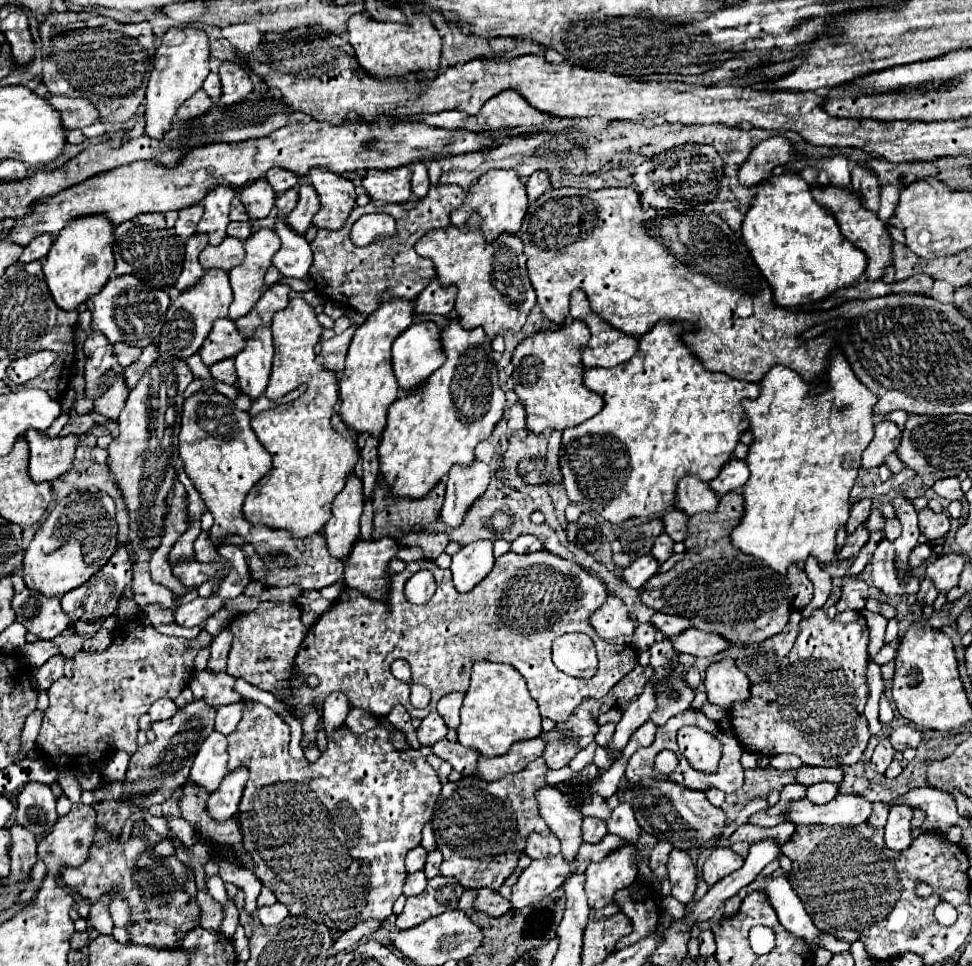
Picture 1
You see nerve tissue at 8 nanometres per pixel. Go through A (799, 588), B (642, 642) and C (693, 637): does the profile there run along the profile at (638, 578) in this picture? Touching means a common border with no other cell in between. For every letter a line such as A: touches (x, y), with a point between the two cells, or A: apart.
A: touches (649, 578)
B: apart
C: apart

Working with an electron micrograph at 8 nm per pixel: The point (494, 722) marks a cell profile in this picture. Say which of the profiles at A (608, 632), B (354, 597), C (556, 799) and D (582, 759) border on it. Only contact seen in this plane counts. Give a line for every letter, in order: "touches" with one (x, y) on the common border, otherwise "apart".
A: apart
B: touches (516, 670)
C: apart
D: apart

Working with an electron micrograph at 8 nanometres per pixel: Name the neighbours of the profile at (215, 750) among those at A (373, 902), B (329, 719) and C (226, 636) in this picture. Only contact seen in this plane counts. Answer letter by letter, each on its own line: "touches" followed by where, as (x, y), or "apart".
A: touches (227, 753)
B: apart
C: apart

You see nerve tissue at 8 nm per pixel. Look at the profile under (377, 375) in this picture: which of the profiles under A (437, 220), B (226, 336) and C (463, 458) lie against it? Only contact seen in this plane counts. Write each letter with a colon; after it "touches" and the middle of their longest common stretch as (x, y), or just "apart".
A: touches (389, 297)
B: apart
C: touches (386, 414)

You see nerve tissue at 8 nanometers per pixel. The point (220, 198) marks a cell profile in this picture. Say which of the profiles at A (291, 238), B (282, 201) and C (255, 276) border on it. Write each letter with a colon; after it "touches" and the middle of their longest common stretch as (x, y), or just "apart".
A: apart
B: apart
C: apart

